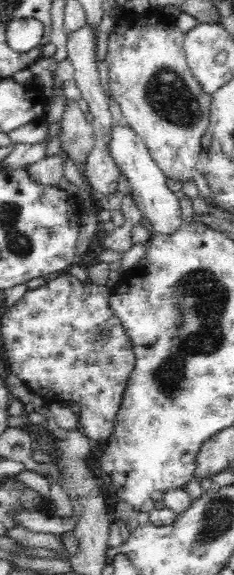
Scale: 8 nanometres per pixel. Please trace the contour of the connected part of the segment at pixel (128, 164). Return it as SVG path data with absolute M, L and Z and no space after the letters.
M126 119L120 124L112 122L112 137L110 137L110 154L116 162L118 169L127 177L132 186L132 197L136 204L156 233L174 233L182 225L182 212L180 201L168 188L165 173L162 172L151 156L150 150L146 147L143 139L128 126Z

